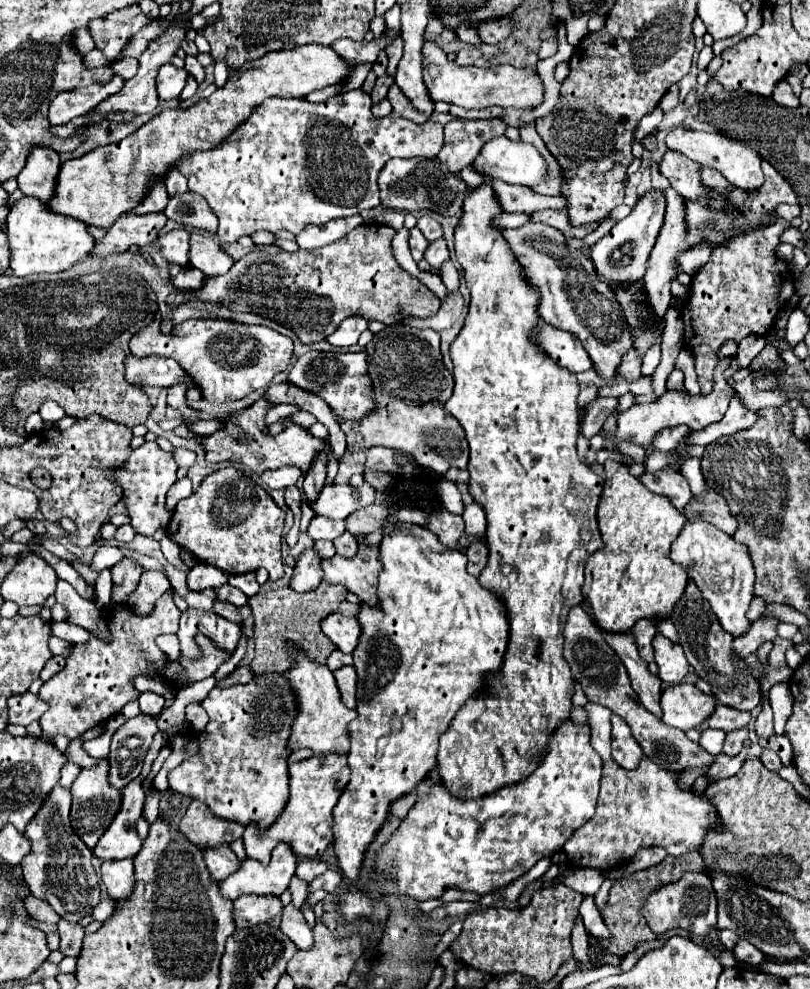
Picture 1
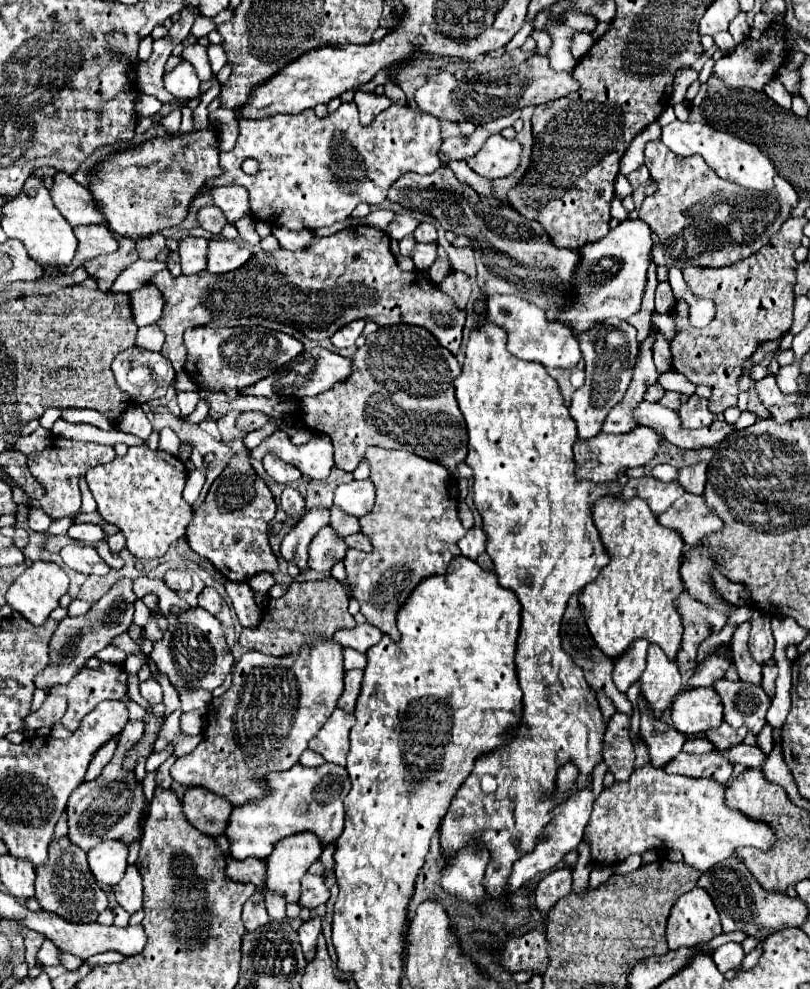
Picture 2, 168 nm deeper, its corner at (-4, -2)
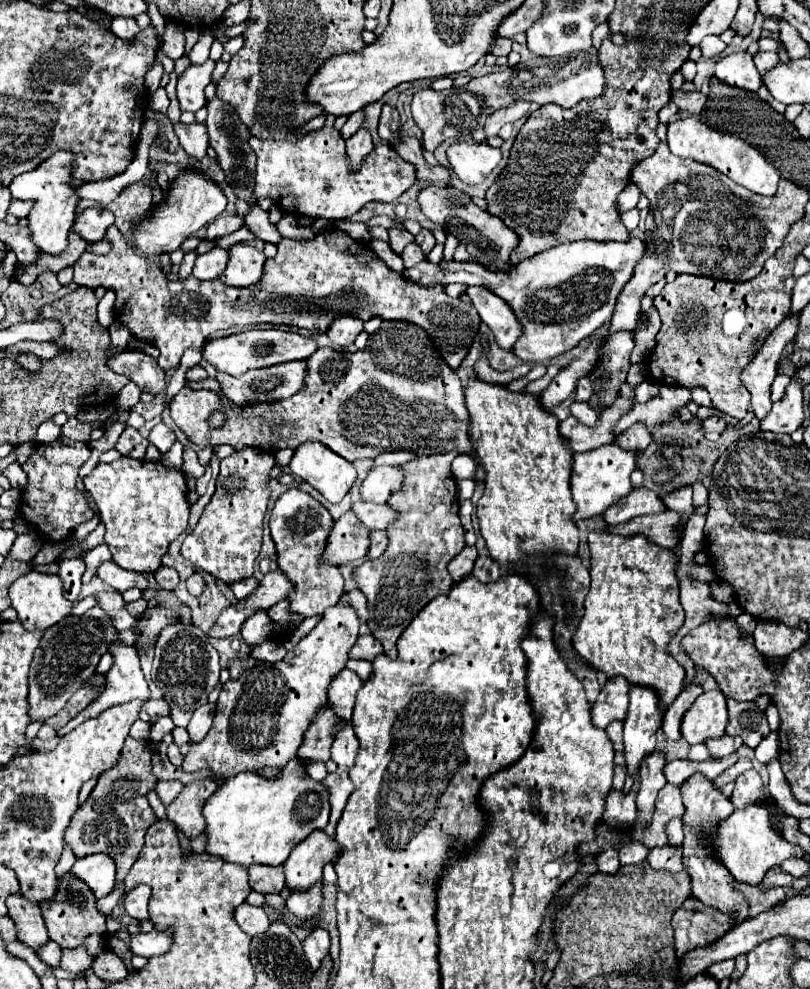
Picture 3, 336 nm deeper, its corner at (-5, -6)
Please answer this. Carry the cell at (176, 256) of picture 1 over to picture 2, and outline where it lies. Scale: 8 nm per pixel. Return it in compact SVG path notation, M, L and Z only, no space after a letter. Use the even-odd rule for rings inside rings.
M193 235L179 239L179 257L185 275L203 271L207 265L207 239L193 237Z

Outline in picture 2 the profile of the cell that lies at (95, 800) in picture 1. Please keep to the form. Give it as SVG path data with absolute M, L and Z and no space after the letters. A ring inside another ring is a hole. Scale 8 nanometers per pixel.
M129 721L125 729L121 731L119 747L101 771L101 777L93 781L83 781L69 797L67 801L67 813L69 813L69 839L81 847L83 851L89 851L103 843L105 839L123 839L123 841L135 841L139 837L139 819L143 815L143 789L137 785L135 775L121 769L121 761L125 757L125 751L135 745L143 735L143 721Z

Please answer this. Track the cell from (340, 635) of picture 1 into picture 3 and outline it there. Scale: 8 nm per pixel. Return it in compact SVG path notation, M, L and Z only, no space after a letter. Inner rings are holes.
M360 635L356 645L350 649L350 659L366 659L374 661L382 653L382 645L372 635Z

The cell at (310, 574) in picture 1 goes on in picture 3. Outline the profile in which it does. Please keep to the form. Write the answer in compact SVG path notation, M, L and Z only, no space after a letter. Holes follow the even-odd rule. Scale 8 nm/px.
M346 511L336 523L328 537L324 559L334 565L344 565L366 557L370 549L370 529L366 529L354 511Z

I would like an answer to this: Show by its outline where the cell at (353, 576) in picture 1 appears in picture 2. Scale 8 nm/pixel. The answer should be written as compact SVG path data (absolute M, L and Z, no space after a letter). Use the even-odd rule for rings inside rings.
M369 447L365 453L365 459L371 467L371 481L377 489L377 499L373 509L359 519L361 531L365 537L369 537L373 551L359 553L349 549L345 555L345 571L347 571L347 583L351 585L353 597L361 605L361 613L365 619L379 627L383 633L387 633L393 641L399 641L399 629L395 623L395 615L403 601L409 597L409 593L417 587L417 583L423 577L429 577L433 573L445 573L449 567L449 561L459 555L457 541L467 533L457 517L457 499L459 489L457 481L435 461L427 461L423 457L417 457L415 453L403 451L403 449L383 449L383 447Z

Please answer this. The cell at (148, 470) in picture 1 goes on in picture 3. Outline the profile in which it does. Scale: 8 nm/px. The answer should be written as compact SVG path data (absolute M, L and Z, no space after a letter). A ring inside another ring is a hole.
M120 457L114 463L108 465L96 465L94 471L84 477L84 487L90 493L90 497L96 501L102 523L106 525L106 545L110 547L112 561L128 571L138 573L154 573L162 565L162 557L168 549L168 545L186 531L188 525L188 487L186 487L186 475L176 469L164 467L160 461L138 461L130 457Z

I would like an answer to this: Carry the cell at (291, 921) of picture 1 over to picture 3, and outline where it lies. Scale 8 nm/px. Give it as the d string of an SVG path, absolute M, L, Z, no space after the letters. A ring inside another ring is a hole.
M314 929L306 939L304 939L304 953L310 961L310 967L316 971L322 963L322 959L330 953L330 937L328 931L324 929Z

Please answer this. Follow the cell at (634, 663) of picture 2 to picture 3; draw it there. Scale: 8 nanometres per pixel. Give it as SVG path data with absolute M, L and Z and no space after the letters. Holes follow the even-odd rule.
M614 679L604 683L604 689L600 691L598 701L592 707L594 727L606 729L612 721L626 719L628 691L630 691L630 683L626 679Z

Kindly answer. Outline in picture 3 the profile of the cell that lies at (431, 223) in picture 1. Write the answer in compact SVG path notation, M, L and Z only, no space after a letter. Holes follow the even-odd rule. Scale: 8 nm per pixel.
M422 229L422 231L416 235L416 243L418 243L420 249L424 251L424 255L428 255L428 253L432 251L432 247L436 245L436 241L434 241L434 237L432 237L432 233L430 233L428 229Z

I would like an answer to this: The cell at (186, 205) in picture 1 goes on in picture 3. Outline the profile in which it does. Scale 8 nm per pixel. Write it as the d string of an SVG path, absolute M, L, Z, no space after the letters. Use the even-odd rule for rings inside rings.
M220 215L208 225L208 239L218 239L228 233L234 233L242 227L242 223L244 223L244 219L238 215L228 215L228 217Z

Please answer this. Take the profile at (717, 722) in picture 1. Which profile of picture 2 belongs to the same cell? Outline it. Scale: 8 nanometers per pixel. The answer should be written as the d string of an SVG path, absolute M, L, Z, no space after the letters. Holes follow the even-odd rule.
M721 723L717 729L711 729L711 731L707 731L705 733L705 737L717 747L717 749L729 749L729 747L733 747L733 745L739 745L739 743L743 743L743 739L745 739L745 735L747 735L747 729L745 727L739 727L739 729L735 729L735 727L731 727L729 723Z

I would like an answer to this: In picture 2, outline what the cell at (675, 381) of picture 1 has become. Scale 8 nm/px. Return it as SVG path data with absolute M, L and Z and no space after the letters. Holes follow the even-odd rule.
M691 395L687 403L683 403L679 407L679 417L681 417L681 425L685 429L697 429L703 425L709 425L715 417L711 415L711 411L707 409L707 399L699 397L699 395Z

